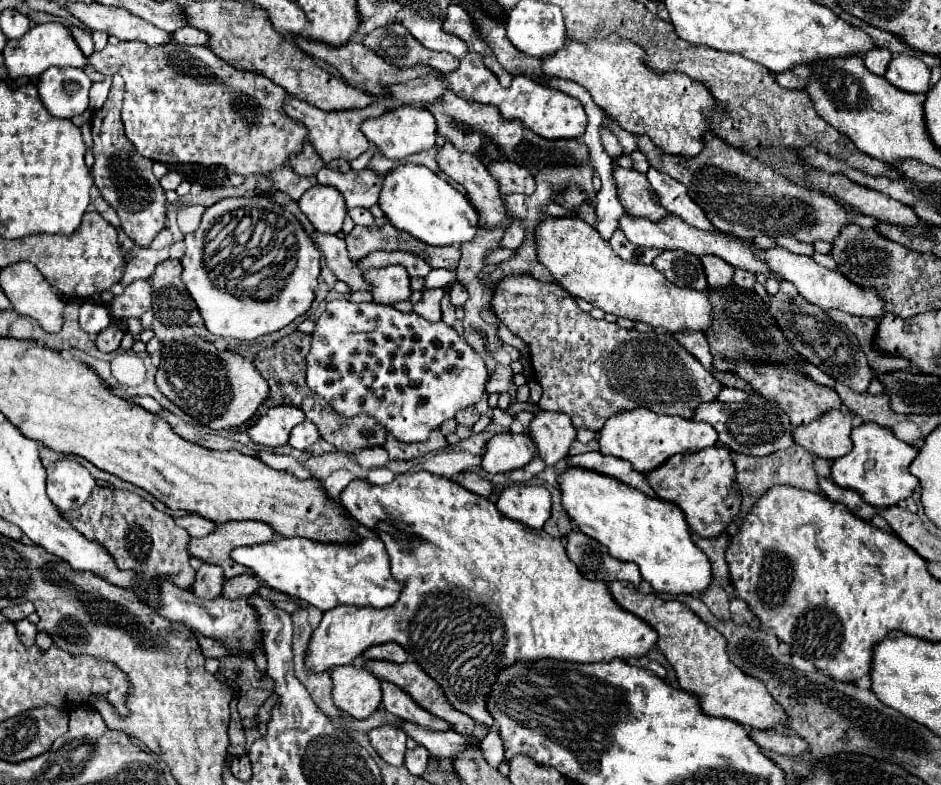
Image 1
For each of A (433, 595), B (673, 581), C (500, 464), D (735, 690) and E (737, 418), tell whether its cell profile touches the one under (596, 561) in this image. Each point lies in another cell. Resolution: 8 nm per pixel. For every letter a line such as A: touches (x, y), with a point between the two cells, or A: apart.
A: touches (577, 567)
B: touches (609, 553)
C: apart
D: touches (624, 581)
E: apart

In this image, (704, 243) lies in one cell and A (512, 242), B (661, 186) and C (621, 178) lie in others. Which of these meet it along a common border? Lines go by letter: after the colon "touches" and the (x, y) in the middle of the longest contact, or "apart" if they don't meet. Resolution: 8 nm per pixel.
A: apart
B: touches (694, 226)
C: touches (645, 217)

